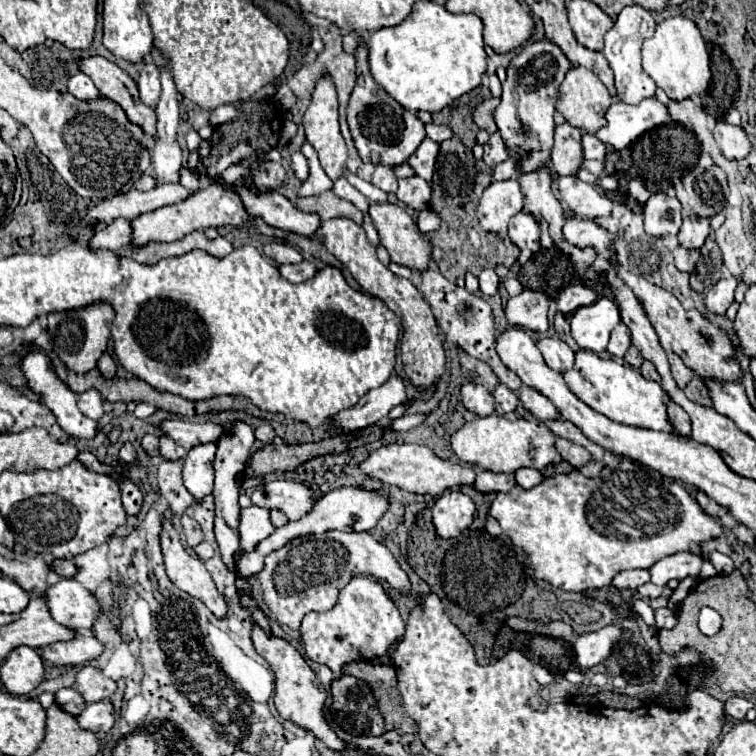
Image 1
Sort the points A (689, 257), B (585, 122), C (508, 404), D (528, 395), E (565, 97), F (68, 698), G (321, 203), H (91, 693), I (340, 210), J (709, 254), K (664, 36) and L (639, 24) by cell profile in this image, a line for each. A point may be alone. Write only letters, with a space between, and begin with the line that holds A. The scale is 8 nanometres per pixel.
A
B E
C
D
F
G I
H
J
K
L

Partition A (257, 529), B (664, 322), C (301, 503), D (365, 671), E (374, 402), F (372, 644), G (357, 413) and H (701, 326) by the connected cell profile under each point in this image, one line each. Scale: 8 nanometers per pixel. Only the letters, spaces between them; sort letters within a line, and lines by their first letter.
A
B H
C
D
E G
F

